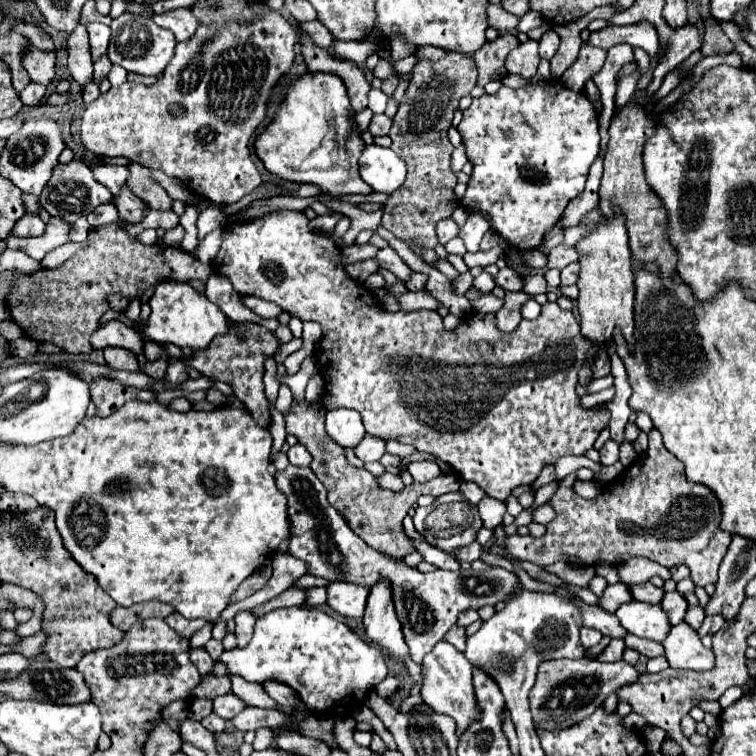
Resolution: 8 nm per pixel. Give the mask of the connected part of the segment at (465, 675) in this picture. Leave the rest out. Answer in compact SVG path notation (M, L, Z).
M442 640L434 646L434 650L430 654L424 656L424 668L426 668L426 678L422 684L424 702L436 714L446 714L446 716L454 718L456 734L460 738L468 730L468 726L472 722L480 720L480 716L482 716L482 710L478 706L474 688L472 688L472 664L464 658L462 652L458 652L452 644Z

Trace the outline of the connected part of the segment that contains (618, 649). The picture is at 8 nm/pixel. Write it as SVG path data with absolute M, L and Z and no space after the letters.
M612 639L610 644L598 654L598 660L600 662L618 662L622 660L622 652L624 652L624 640L623 639Z

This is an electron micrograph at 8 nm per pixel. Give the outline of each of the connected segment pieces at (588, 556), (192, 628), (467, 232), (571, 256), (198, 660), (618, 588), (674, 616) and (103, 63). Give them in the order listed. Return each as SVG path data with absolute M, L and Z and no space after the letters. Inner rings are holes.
M652 430L648 438L648 452L608 482L594 500L580 498L572 490L570 476L560 480L558 490L548 500L556 516L546 526L546 534L542 538L508 538L504 540L504 548L514 558L544 568L554 562L594 566L600 560L616 566L634 556L642 556L666 568L686 564L696 586L714 584L714 580L718 580L718 564L732 540L728 532L718 528L722 516L718 500L714 500L710 488L690 484L686 476L682 476L682 462L664 448L658 432Z
M172 612L172 614L166 618L166 624L168 624L170 628L174 628L180 636L190 638L196 630L200 630L200 628L206 624L206 620L186 620L182 614Z
M469 213L464 228L460 230L460 238L464 240L468 252L480 250L480 240L490 229L489 223L477 213Z
M558 244L558 246L554 246L550 250L550 254L548 254L548 266L546 268L558 268L558 270L562 270L570 262L578 262L578 250L576 250L576 246Z
M194 648L194 650L190 652L190 660L196 664L196 668L198 668L200 676L212 674L212 668L214 668L214 664L216 664L204 648Z
M618 582L618 584L608 586L608 588L604 590L604 594L598 598L598 606L612 614L612 612L616 612L618 606L622 606L622 604L626 604L626 602L630 602L630 600L632 600L632 596L630 596L630 592L628 592L628 586L622 584L622 582Z
M666 592L662 602L660 602L662 610L668 614L668 620L670 624L680 624L684 620L684 614L686 614L686 608L688 608L688 602L684 600L684 596L680 592Z
M104 54L98 62L94 62L94 66L96 66L96 72L94 72L94 76L92 76L92 82L98 86L98 84L108 76L108 72L110 72L112 64L110 64L110 60L108 60L108 58L106 58L106 54Z

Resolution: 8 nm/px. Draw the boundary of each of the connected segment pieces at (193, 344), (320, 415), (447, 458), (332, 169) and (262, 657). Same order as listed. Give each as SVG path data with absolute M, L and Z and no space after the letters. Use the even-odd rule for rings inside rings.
M160 282L156 286L154 296L150 298L150 308L152 308L150 322L142 330L142 334L154 342L174 344L178 348L192 348L194 352L198 352L198 350L206 350L216 336L228 332L226 314L216 304L212 304L204 294L198 294L188 284Z
M292 400L290 410L284 414L286 420L286 434L294 434L298 442L312 454L312 472L320 478L320 482L328 490L330 504L344 516L348 526L366 540L368 546L376 548L382 554L390 554L394 558L404 558L414 552L408 536L402 528L402 518L408 514L410 506L422 496L442 496L446 492L456 492L460 488L460 478L452 474L440 474L438 478L430 482L414 482L412 486L406 486L402 492L390 492L376 486L376 478L366 472L364 468L354 468L344 458L344 448L334 444L324 430L324 406L320 402L308 402L308 400Z
M282 210L282 212L274 212L274 214L270 214L270 216L266 216L266 218L260 218L260 220L250 220L250 222L234 222L234 224L228 224L228 226L226 226L226 228L224 228L224 242L222 242L222 248L220 248L220 252L218 252L218 256L216 256L216 258L214 258L214 262L212 262L212 266L214 266L214 270L216 270L216 268L218 268L218 272L222 272L222 274L224 274L224 276L228 276L228 278L230 278L230 282L232 282L232 286L234 286L234 290L236 290L236 292L238 292L238 294L242 294L242 296L258 296L258 298L262 298L262 300L270 300L270 302L274 302L274 304L278 304L278 306L280 306L280 308L282 308L282 310L284 310L284 312L290 312L290 314L292 314L292 316L296 316L296 318L300 318L300 320L302 320L302 322L306 322L306 320L312 320L312 322L318 322L318 324L320 324L320 326L322 326L322 338L320 338L320 344L318 344L318 356L316 356L316 358L318 358L318 364L320 364L320 368L322 368L322 376L326 376L326 396L324 396L324 398L322 398L322 404L324 404L324 406L326 406L326 408L328 408L328 410L330 410L330 408L352 408L352 410L358 410L358 412L360 412L360 416L362 416L362 422L364 422L364 426L366 426L366 432L368 432L368 434L370 434L370 436L376 436L376 438L382 438L382 440L388 440L388 438L392 438L392 440L398 440L398 442L402 442L402 444L412 444L412 446L414 446L414 448L416 448L416 450L418 450L418 452L428 452L428 454L432 454L432 456L436 456L436 458L438 458L438 460L442 460L442 462L446 462L446 464L450 464L450 466L452 466L452 468L454 468L454 470L456 470L456 472L458 472L458 476L460 476L460 478L462 478L462 480L466 480L466 482L474 482L474 484L478 484L478 486L480 486L480 488L482 488L482 490L484 490L484 492L486 492L486 496L490 496L490 498L496 498L496 500L502 500L502 502L504 502L504 500L506 500L506 498L508 498L508 496L510 496L510 492L512 492L512 490L514 490L514 488L516 488L516 486L522 486L522 484L534 484L534 480L536 480L536 478L538 478L538 474L540 474L540 470L542 470L542 468L544 468L544 466L546 466L546 464L554 464L554 462L556 462L556 460L558 460L558 458L562 458L562 456L566 456L566 454L574 454L574 456L582 456L582 454L584 454L584 452L586 452L586 450L590 450L590 448L592 448L592 446L594 446L594 442L596 442L596 438L598 438L598 434L600 434L600 430L602 430L602 428L606 428L606 424L608 424L608 418L610 418L610 414L608 414L608 412L606 412L606 410L586 410L586 408L582 408L582 406L580 406L580 404L578 404L578 394L576 394L576 392L574 392L574 388L576 388L576 384L578 384L578 370L580 370L580 368L582 368L582 364L584 364L584 358L586 358L586 352L588 352L588 350L590 350L590 348L594 348L594 346L590 346L590 342L586 342L586 338L582 338L582 334L580 334L580 326L578 326L578 320L576 320L576 318L574 318L574 314L572 314L572 312L566 312L566 310L562 310L562 308L560 308L560 306L558 306L558 304L556 304L556 302L546 302L546 304L544 304L544 306L542 306L542 314L540 314L540 316L538 316L538 318L536 318L536 320L522 320L522 322L520 322L520 326L518 326L518 328L516 328L516 330L514 330L514 332L510 332L510 334L502 334L502 332L498 332L498 330L496 330L496 328L494 328L494 314L486 314L486 316L484 316L484 314L470 314L470 316L468 316L468 318L464 318L464 320L462 320L462 322L460 322L460 326L458 326L458 330L456 330L456 332L444 332L444 328L442 328L442 318L440 318L440 314L438 314L438 312L436 312L436 310L412 310L412 312L404 312L404 310L400 310L400 312L388 312L388 310L384 310L384 308L382 308L382 304L380 304L380 302L378 302L378 298L376 298L376 296L374 296L374 294L372 294L372 292L370 292L370 290L368 290L368 288L366 288L366 286L364 286L364 284L360 284L360 282L356 282L356 280L352 280L352 278L348 278L348 274L346 274L346 270L344 270L344 264L342 264L342 260L340 260L340 246L336 246L336 244L334 244L334 240L332 240L332 238L328 238L328 234L320 234L320 232L314 232L314 230L310 230L310 226L308 226L308 218L306 218L306 216L304 216L304 212L288 212L288 210ZM482 342L488 342L488 348L492 348L492 350L490 350L490 352L492 352L492 358L490 358L490 354L482 354L482 348L480 348L480 346L482 346ZM500 384L504 384L504 390L506 390L506 392L504 392L504 396L502 396L502 400L498 400L498 386L500 386Z
M306 72L294 78L280 112L256 138L254 148L264 168L280 180L312 184L330 196L374 192L358 174L358 158L366 144L360 138L346 86L340 84L338 76Z
M284 608L274 610L256 620L256 630L252 640L244 648L224 650L218 658L228 674L240 676L248 682L264 684L266 680L274 680L280 684L290 686L302 700L302 704L312 706L314 712L326 712L332 716L350 716L360 706L364 706L368 692L380 684L388 672L386 668L386 656L378 646L370 646L366 640L362 640L358 634L354 634L344 622L338 622L324 614L318 608Z

